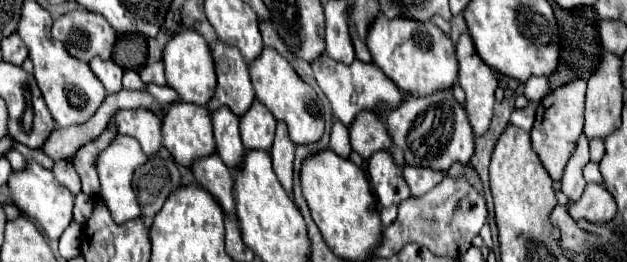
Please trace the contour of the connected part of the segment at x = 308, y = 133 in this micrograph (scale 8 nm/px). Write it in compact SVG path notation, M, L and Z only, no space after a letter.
M265 48L259 60L249 66L249 72L255 88L255 98L267 106L267 110L275 116L277 122L287 124L289 136L295 144L313 144L321 140L325 128L323 104L317 92L297 76L293 66L281 54L277 54L273 48Z

